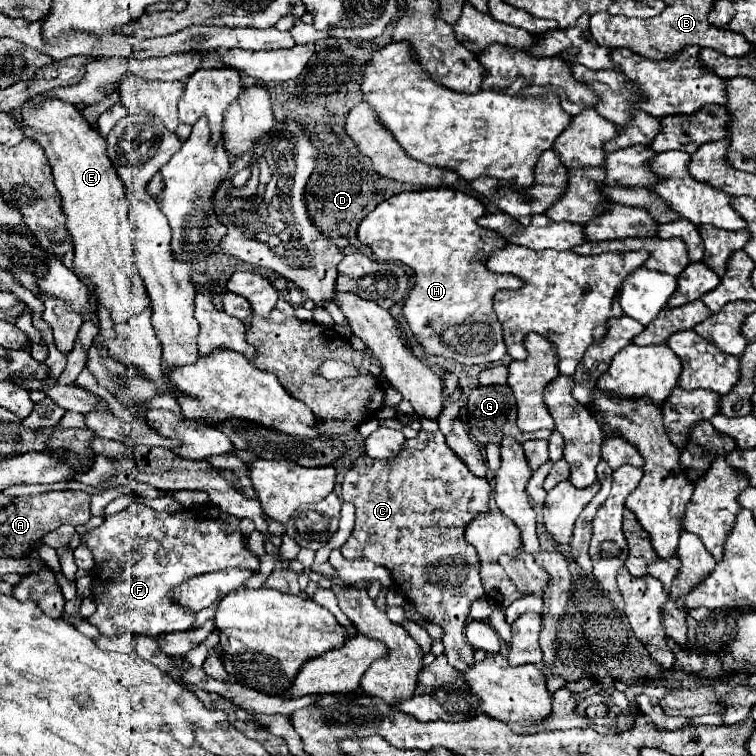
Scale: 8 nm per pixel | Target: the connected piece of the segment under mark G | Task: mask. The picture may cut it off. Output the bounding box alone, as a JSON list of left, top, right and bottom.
[467,384,551,446]

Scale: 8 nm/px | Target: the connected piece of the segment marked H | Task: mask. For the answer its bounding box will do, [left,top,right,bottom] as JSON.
[357,188,523,364]

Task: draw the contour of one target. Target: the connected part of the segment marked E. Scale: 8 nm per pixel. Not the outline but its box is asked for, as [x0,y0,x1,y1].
[17,100,149,322]

